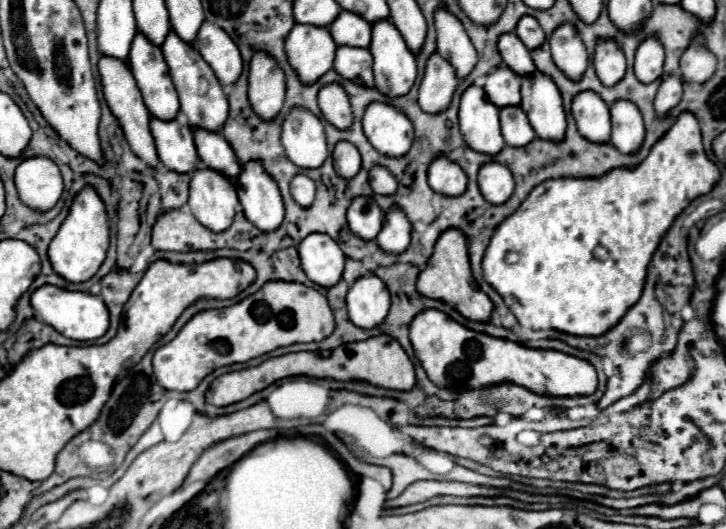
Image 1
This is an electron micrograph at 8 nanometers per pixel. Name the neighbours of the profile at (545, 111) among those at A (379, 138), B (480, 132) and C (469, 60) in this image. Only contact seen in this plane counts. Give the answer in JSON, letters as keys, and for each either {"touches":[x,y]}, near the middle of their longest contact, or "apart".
{"A":"apart","B":"apart","C":"apart"}

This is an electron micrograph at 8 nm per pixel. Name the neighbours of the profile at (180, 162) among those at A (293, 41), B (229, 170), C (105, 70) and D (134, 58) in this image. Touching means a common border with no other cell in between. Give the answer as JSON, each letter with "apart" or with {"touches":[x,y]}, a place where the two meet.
{"A":"apart","B":{"touches":[194,143]},"C":{"touches":[154,141]},"D":{"touches":[163,119]}}

